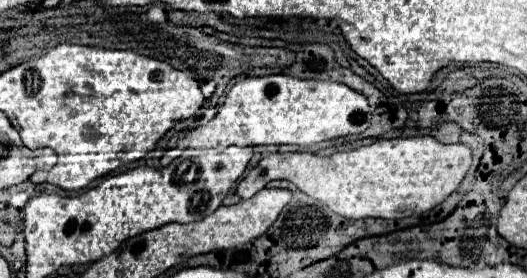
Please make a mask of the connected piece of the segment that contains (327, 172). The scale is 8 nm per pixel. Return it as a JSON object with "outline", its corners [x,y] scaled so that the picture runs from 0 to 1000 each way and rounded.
{"outline":[[[816,486],[713,500],[702,522],[622,565],[577,543],[516,550],[452,658],[452,701],[455,716],[474,716],[486,687],[501,680],[509,651],[546,644],[573,694],[611,723],[649,781],[767,788],[835,737],[873,665],[892,586],[896,558],[884,522],[846,522]]]}

